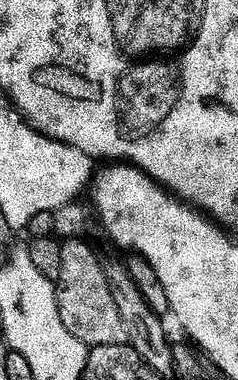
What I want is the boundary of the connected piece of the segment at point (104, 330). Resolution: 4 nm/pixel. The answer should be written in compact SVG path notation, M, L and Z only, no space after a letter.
M68 238L62 243L62 270L60 279L55 281L62 326L89 349L129 343L130 333L122 322L122 314L118 314L118 306L114 306L114 294L104 273L105 261L100 261L99 254L86 241L84 238Z

